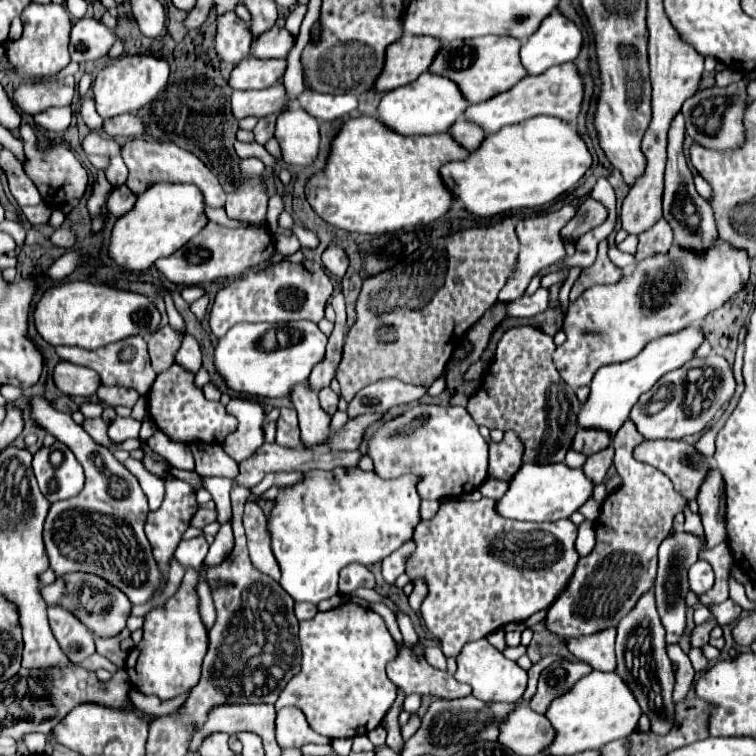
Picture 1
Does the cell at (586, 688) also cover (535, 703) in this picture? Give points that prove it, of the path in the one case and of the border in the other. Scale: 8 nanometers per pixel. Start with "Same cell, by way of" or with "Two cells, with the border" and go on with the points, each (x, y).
Two cells, with the border (545, 714), (555, 699), (570, 691), (583, 677), (589, 676), (594, 670)

